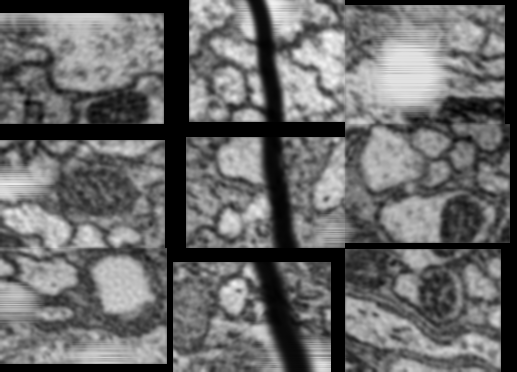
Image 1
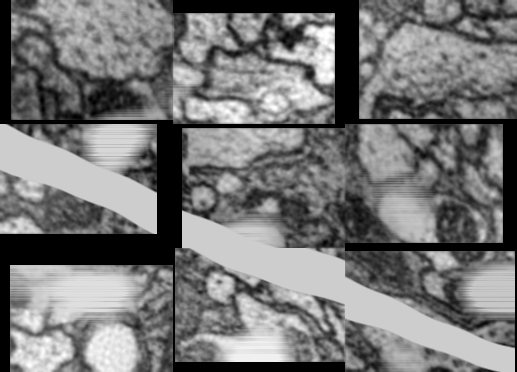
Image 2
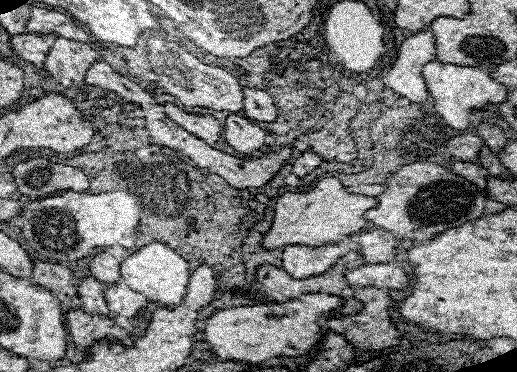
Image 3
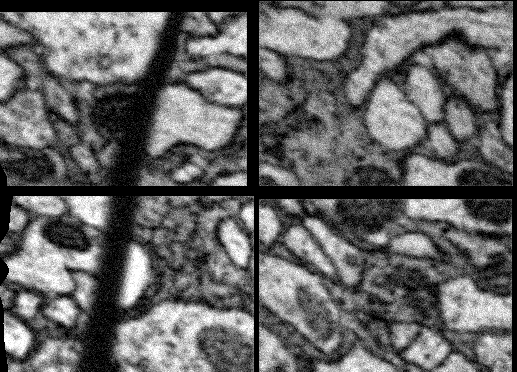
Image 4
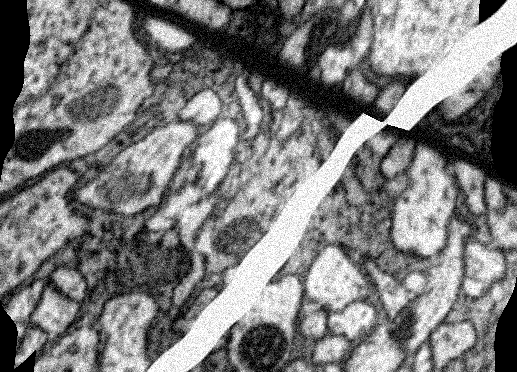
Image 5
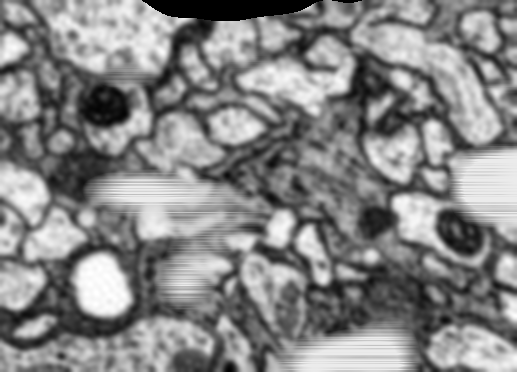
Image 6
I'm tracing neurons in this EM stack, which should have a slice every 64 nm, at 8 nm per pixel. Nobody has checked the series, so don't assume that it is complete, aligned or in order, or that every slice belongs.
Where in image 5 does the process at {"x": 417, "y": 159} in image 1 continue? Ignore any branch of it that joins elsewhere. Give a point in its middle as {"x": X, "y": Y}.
{"x": 332, "y": 281}

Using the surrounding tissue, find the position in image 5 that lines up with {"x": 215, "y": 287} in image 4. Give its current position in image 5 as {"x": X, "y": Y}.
{"x": 155, "y": 97}

